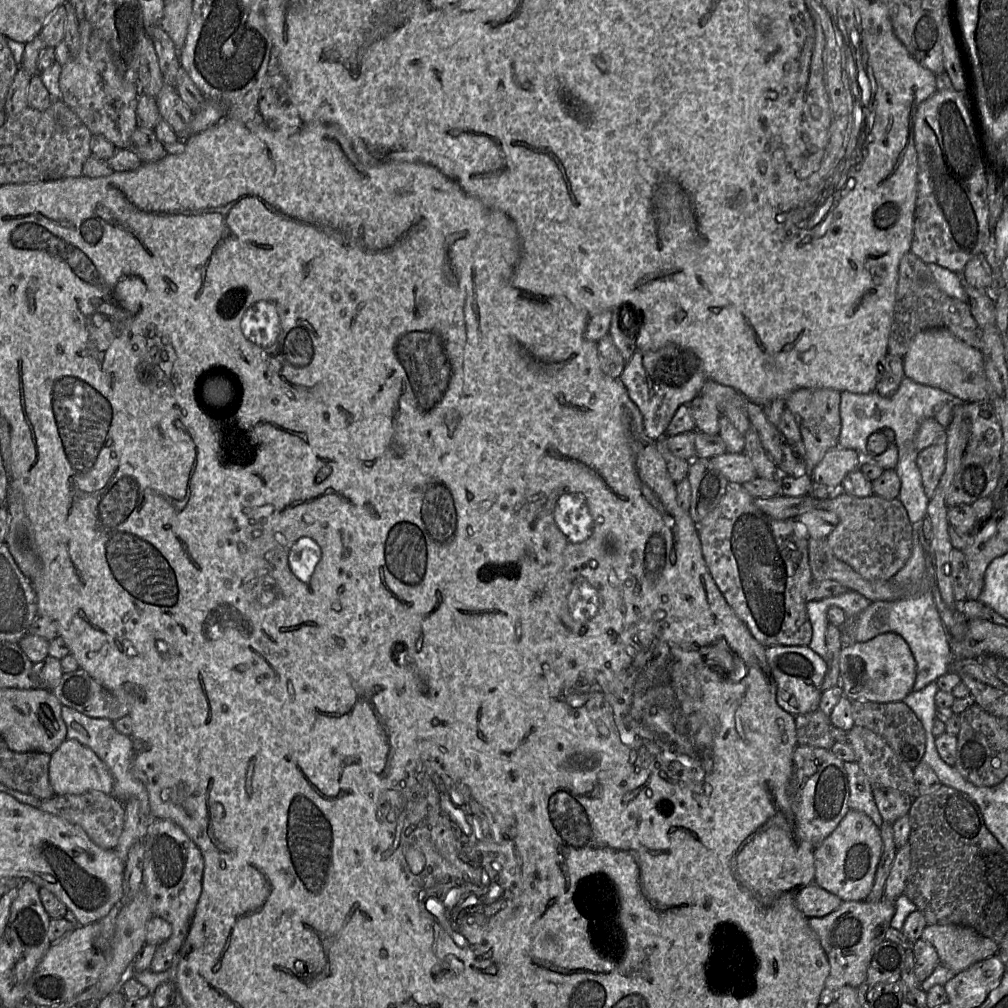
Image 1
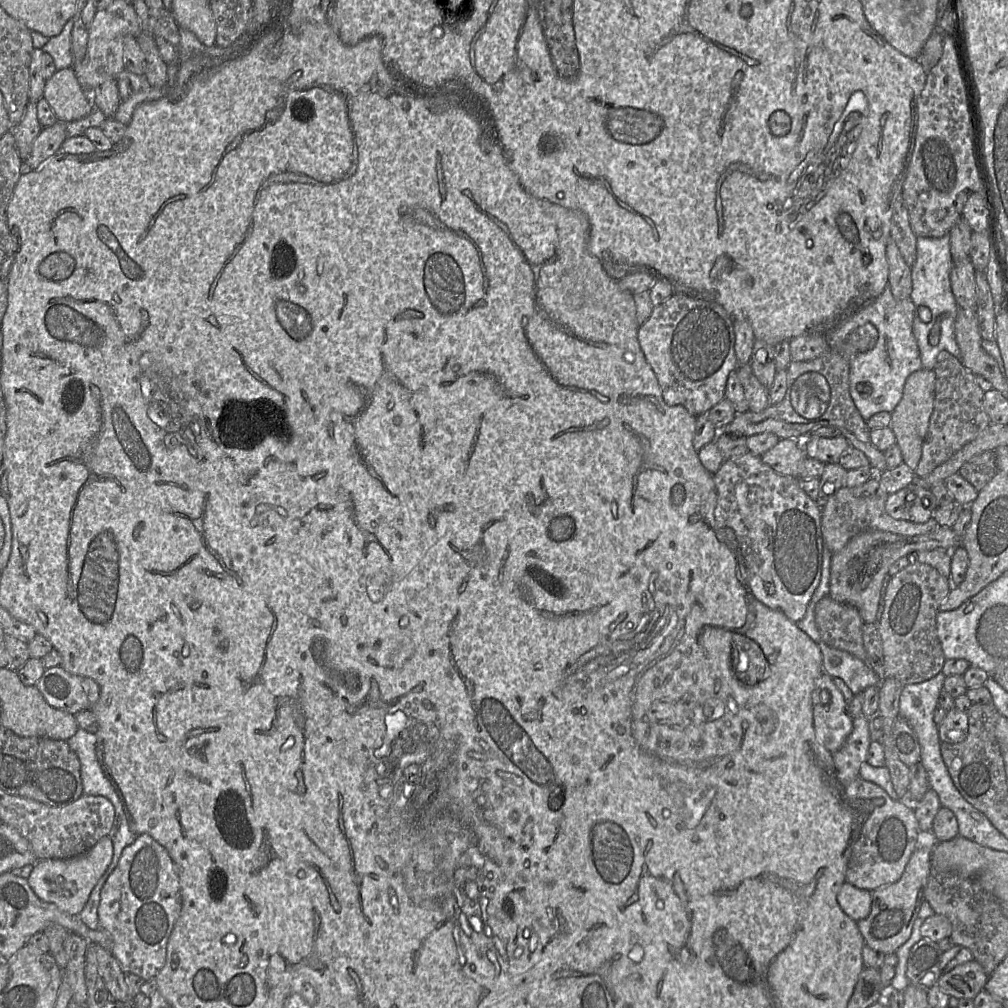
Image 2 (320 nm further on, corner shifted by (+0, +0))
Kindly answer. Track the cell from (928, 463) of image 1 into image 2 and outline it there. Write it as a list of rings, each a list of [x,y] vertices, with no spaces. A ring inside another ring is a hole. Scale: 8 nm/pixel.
[[[946,350],[937,356],[934,408],[922,446],[922,457],[915,470],[916,477],[924,478],[936,467],[949,460],[955,453],[991,424],[984,408],[984,391],[975,375],[966,369],[954,355]]]

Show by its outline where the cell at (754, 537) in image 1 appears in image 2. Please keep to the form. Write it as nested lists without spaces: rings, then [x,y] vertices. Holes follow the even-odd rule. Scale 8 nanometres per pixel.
[[[750,451],[742,456],[724,461],[719,470],[713,474],[713,478],[717,491],[717,504],[714,511],[716,523],[734,531],[747,569],[749,586],[753,595],[768,608],[781,611],[789,620],[798,623],[805,616],[807,606],[821,579],[823,559],[821,508],[800,488],[799,478],[775,472],[769,465],[763,463],[760,455],[755,455]]]

